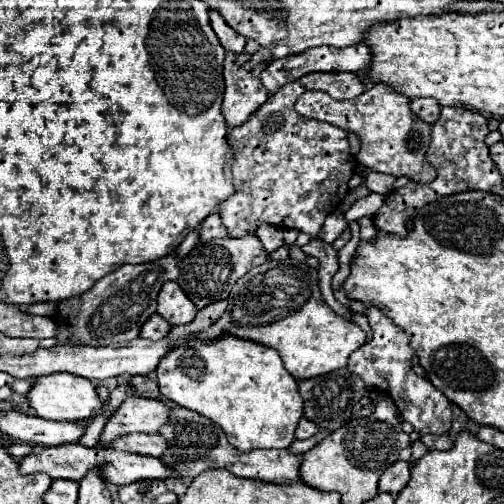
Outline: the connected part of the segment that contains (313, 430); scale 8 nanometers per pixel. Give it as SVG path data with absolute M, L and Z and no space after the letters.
M302 417L300 421L298 421L298 427L296 427L296 439L308 439L308 437L312 437L312 435L316 435L318 433L318 425L316 423L312 423L312 421L308 421L306 417Z

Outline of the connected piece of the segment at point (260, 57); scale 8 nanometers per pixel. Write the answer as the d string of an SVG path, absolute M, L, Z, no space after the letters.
M260 49L254 55L248 55L246 51L236 55L232 51L226 53L226 61L224 61L224 81L226 81L226 89L224 89L224 103L222 103L222 115L228 123L230 129L242 125L244 121L248 121L248 117L252 117L252 113L268 99L268 91L264 89L262 81L260 81L260 73L264 71L264 67L268 65L268 57L270 51L268 49Z

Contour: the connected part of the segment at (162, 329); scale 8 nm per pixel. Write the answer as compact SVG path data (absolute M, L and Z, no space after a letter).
M154 313L154 315L148 317L148 321L142 325L140 337L142 337L142 339L152 339L152 341L156 341L156 339L164 339L168 331L170 331L170 325L168 325L160 315Z

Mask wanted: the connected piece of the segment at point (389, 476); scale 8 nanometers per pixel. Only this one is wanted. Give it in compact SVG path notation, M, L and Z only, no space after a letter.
M396 461L394 465L390 465L382 473L382 477L380 477L380 491L396 495L396 493L400 493L404 489L408 479L410 479L410 463Z

